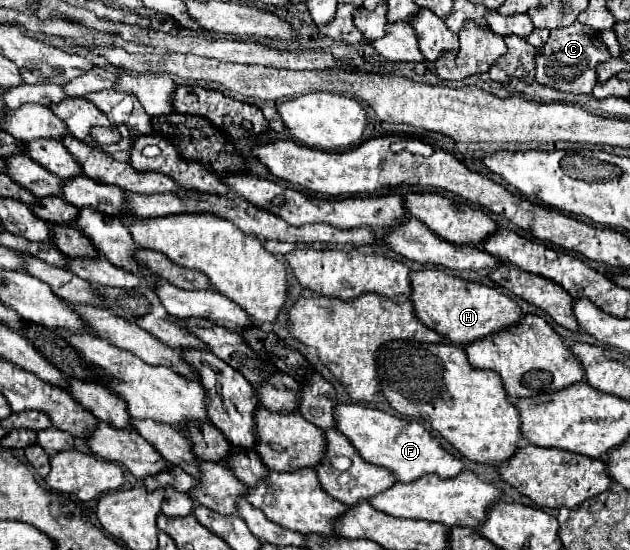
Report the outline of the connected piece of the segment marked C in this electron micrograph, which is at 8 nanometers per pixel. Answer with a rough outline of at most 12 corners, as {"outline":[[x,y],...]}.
{"outline":[[576,21],[552,29],[534,57],[536,81],[592,93],[610,57],[600,33]]}

